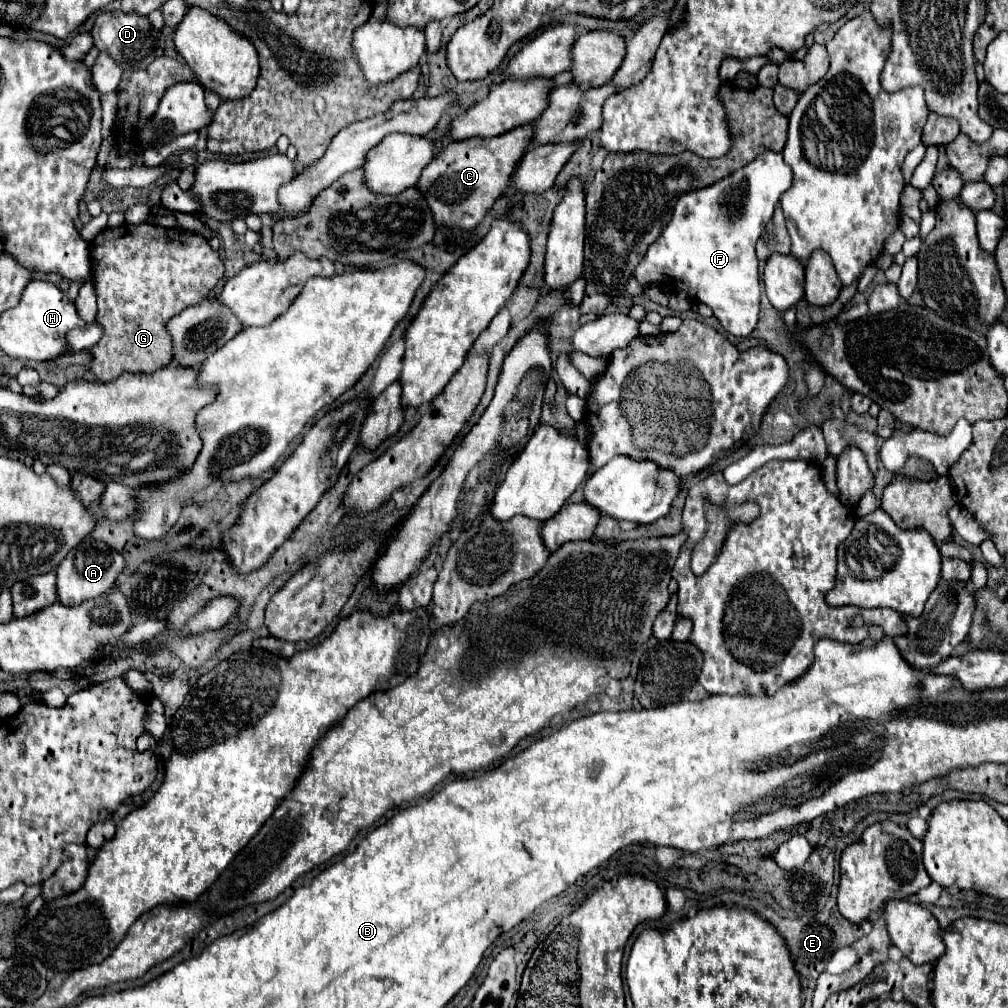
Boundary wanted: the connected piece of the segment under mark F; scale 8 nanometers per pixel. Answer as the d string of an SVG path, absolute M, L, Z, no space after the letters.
M761 152L745 168L713 186L685 192L673 210L671 222L647 248L635 268L641 288L659 284L669 292L685 290L693 300L713 308L723 328L747 336L759 316L759 272L755 244L773 216L779 196L791 188L793 170L777 152Z

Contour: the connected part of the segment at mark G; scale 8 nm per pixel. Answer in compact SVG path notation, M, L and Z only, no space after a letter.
M125 224L119 228L107 228L99 232L91 242L91 260L93 260L93 278L97 288L97 322L103 324L105 334L91 348L95 360L91 362L91 370L95 372L99 382L111 382L119 378L123 372L133 374L151 374L157 368L163 368L171 362L173 348L171 336L165 330L165 322L177 314L181 314L187 306L201 302L215 284L223 278L223 262L219 252L211 250L207 240L195 236L187 230L161 228L153 224Z

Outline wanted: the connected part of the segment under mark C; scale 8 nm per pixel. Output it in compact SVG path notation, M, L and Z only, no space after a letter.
M525 126L513 128L501 136L493 138L469 138L461 142L449 142L447 146L441 148L441 152L423 168L423 174L419 182L415 184L417 190L421 190L425 202L429 204L429 210L433 212L433 220L437 226L447 226L447 228L459 228L459 230L473 230L485 216L485 212L493 206L493 202L507 190L509 186L509 176L513 174L513 168L525 154L525 148L529 144L529 134L531 130Z

